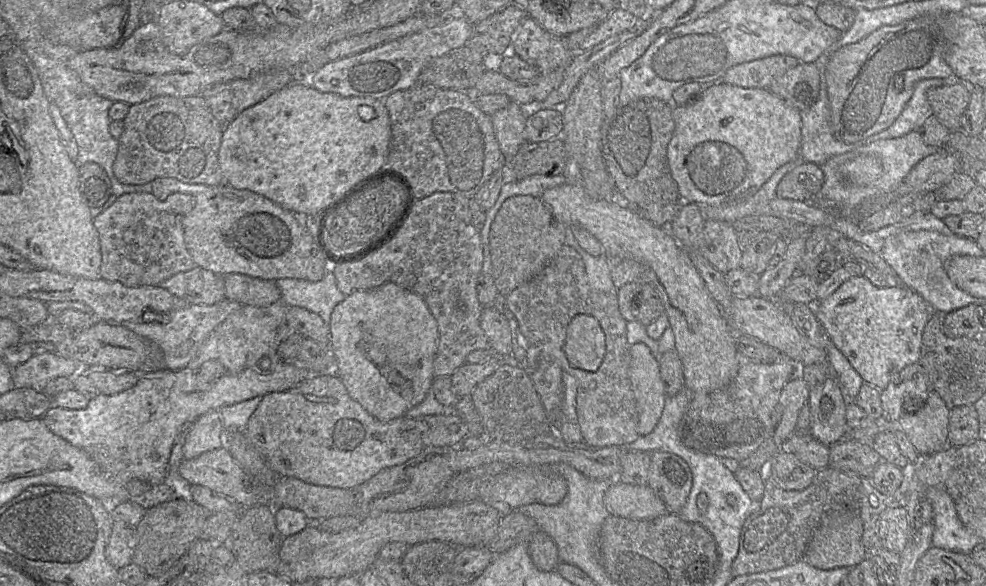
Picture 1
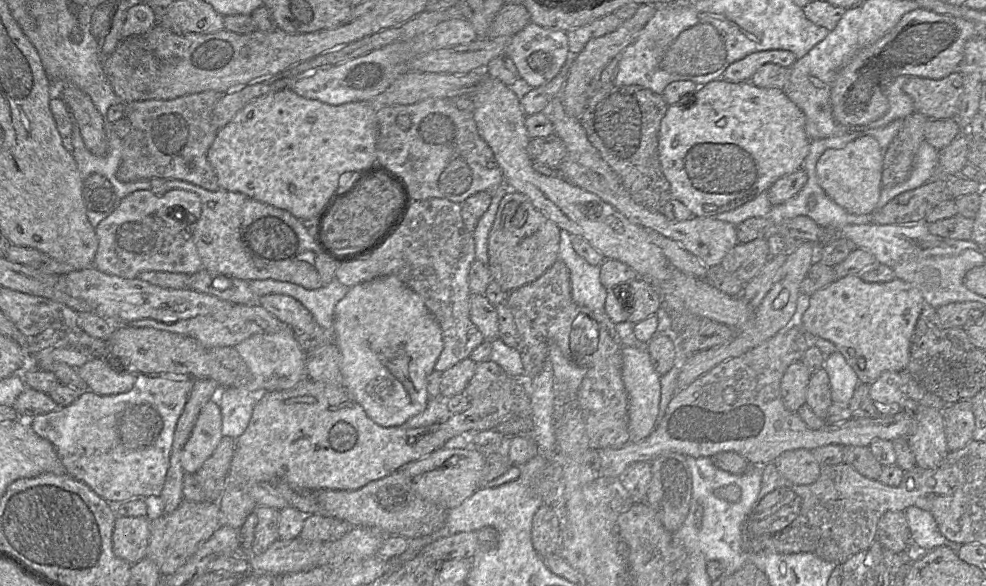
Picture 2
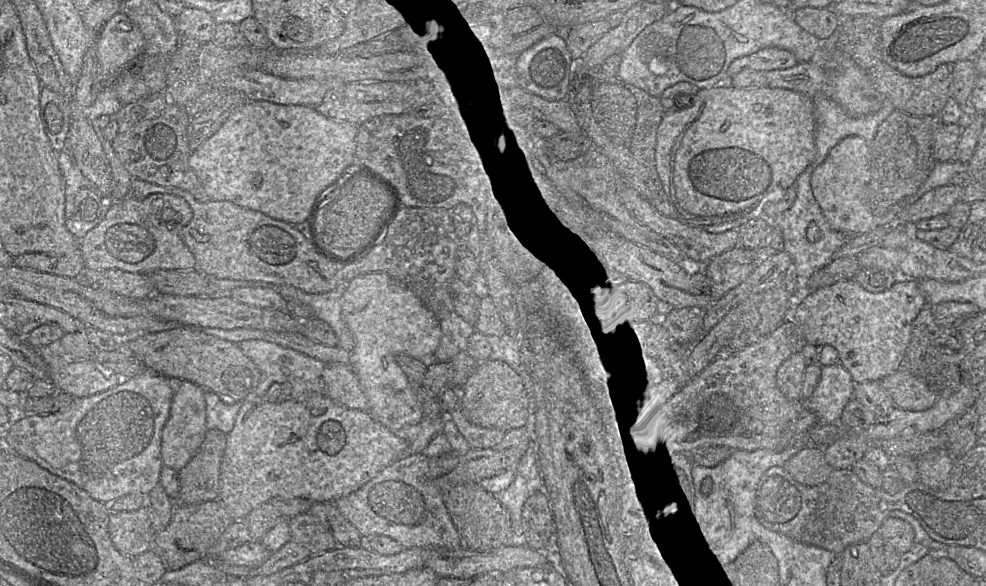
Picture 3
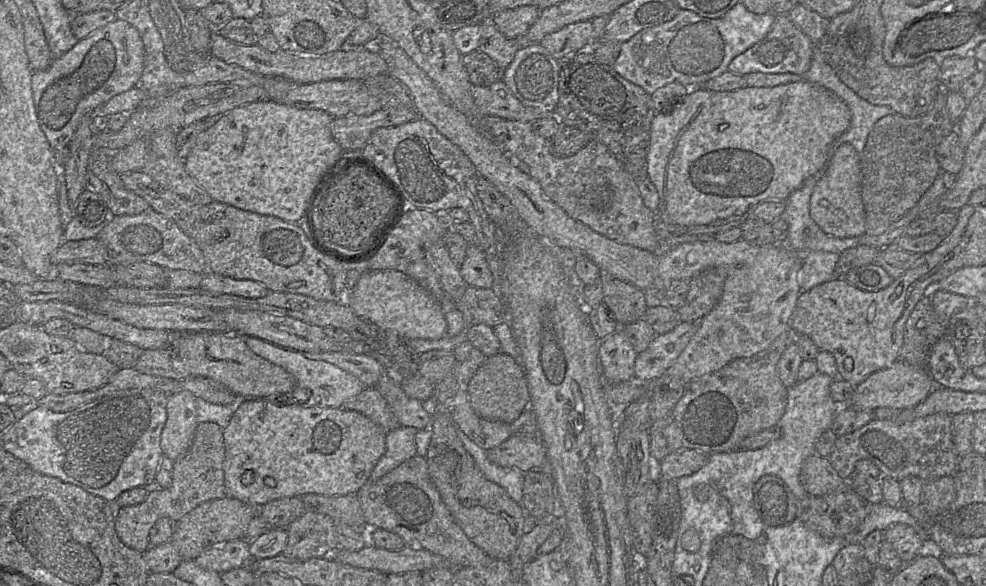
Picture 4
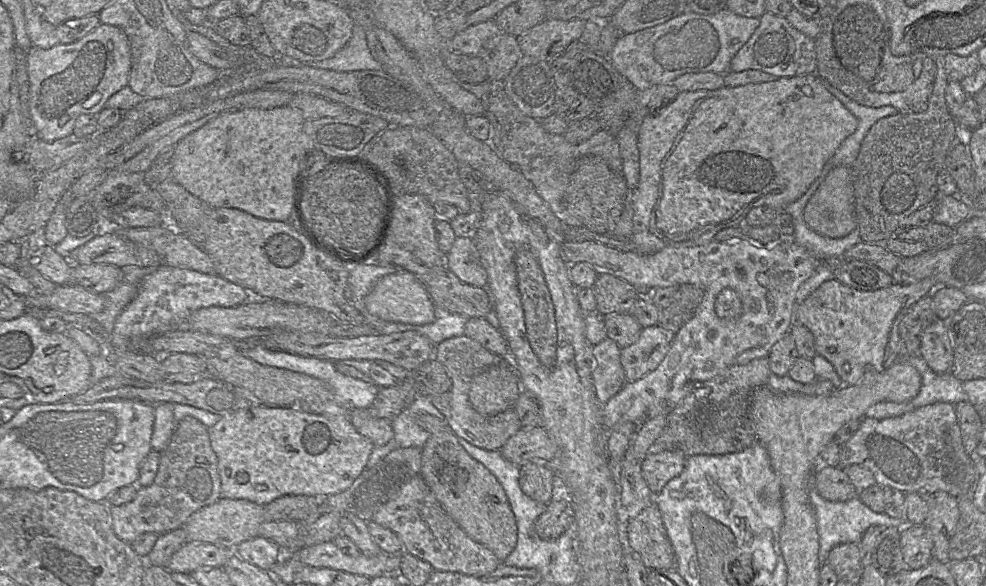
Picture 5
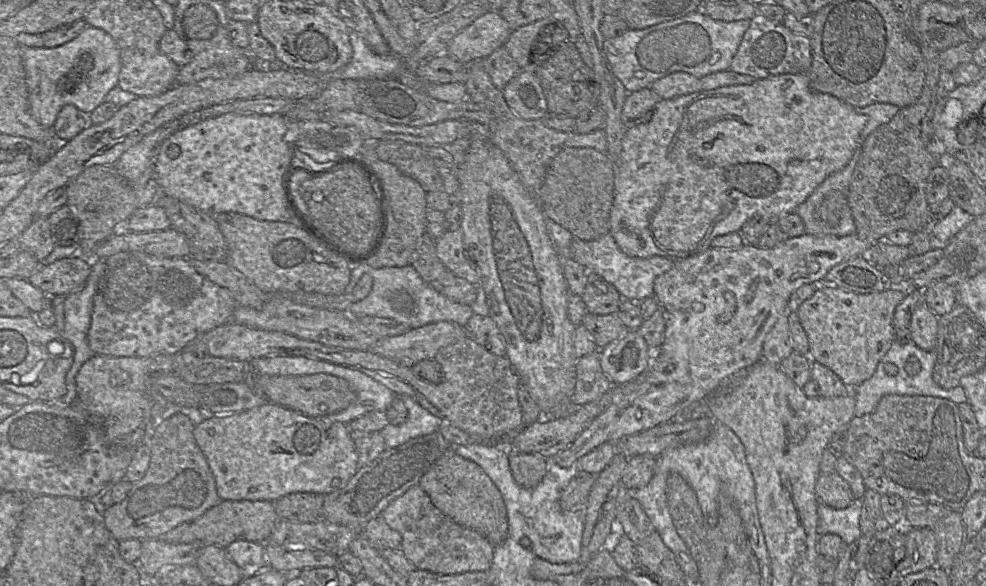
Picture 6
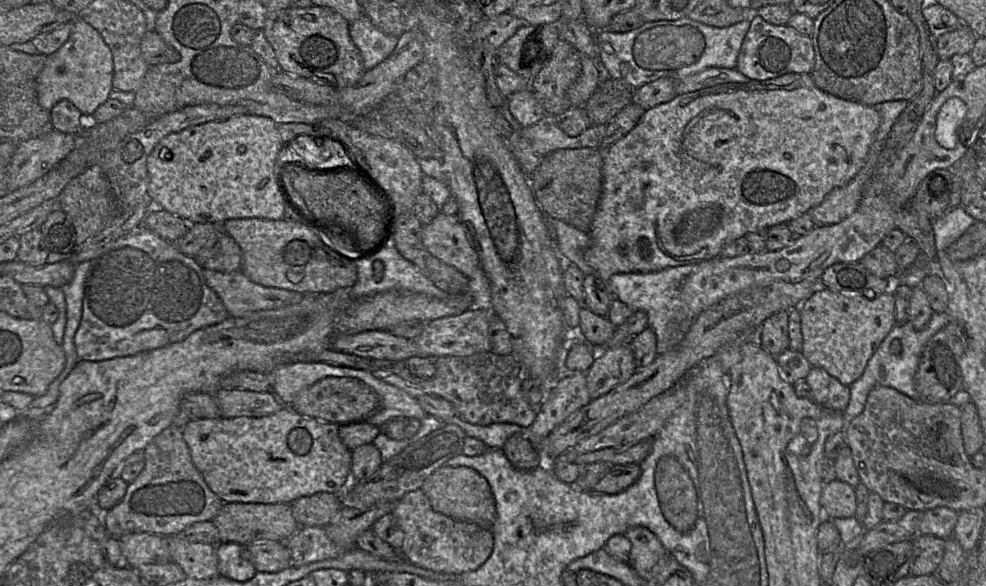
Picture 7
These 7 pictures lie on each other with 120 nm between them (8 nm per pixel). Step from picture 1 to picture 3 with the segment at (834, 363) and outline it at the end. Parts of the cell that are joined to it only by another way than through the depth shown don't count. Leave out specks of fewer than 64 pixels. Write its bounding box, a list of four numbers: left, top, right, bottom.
[798,363,855,424]

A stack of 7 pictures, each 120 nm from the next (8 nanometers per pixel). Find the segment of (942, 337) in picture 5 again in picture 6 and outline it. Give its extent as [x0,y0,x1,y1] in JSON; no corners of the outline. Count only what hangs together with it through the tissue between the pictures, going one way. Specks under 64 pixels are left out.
[911,303,939,351]

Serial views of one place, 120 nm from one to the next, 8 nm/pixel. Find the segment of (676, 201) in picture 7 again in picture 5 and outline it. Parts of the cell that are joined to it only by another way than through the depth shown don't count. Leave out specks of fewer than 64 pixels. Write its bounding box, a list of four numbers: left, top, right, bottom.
[629,73,858,246]

